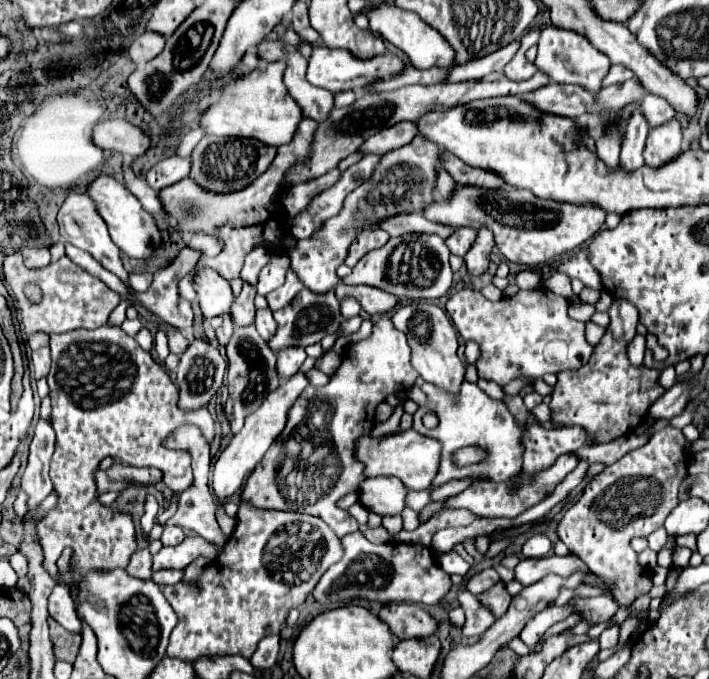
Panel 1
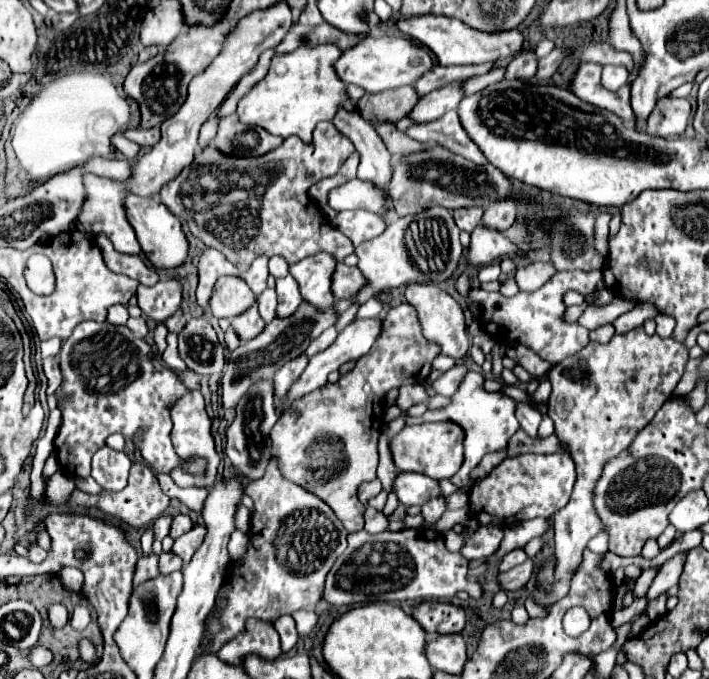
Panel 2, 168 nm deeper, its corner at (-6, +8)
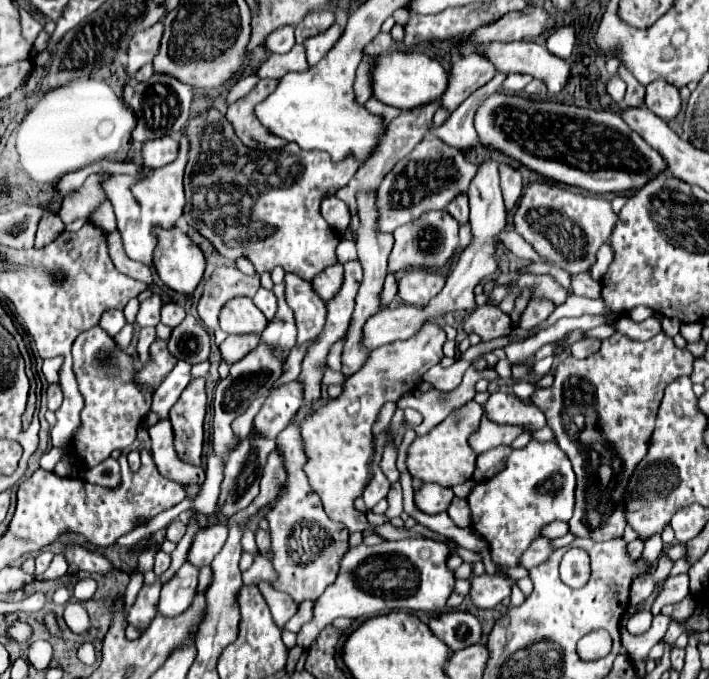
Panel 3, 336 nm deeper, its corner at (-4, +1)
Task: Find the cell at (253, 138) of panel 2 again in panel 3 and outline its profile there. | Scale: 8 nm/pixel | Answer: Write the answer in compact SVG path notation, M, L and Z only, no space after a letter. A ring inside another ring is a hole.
M263 78L247 96L243 96L243 98L235 100L233 104L229 104L227 118L235 126L237 136L249 148L277 150L277 148L283 148L287 144L283 138L267 132L267 128L263 128L263 124L259 124L259 118L255 116L255 106L261 100L265 100L277 88L277 84L279 84L279 80Z

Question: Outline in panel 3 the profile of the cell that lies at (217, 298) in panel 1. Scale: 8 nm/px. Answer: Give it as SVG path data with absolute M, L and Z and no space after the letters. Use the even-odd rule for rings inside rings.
M233 298L223 306L219 324L227 334L261 334L267 318L251 298Z

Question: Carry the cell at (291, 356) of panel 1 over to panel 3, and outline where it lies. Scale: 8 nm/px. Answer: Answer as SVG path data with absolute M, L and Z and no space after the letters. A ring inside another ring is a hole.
M293 380L285 386L281 386L279 390L275 390L267 398L267 402L263 404L263 408L259 410L259 414L253 420L251 432L257 436L275 440L275 436L283 428L287 428L289 420L295 416L295 412L301 406L303 406L303 386Z

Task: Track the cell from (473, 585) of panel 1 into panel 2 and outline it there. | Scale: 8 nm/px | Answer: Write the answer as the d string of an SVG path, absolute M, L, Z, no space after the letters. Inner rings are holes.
M513 549L513 551L509 551L509 553L501 559L501 563L499 563L499 573L505 573L505 571L513 569L515 565L523 563L525 559L527 559L527 555L525 555L523 549Z

